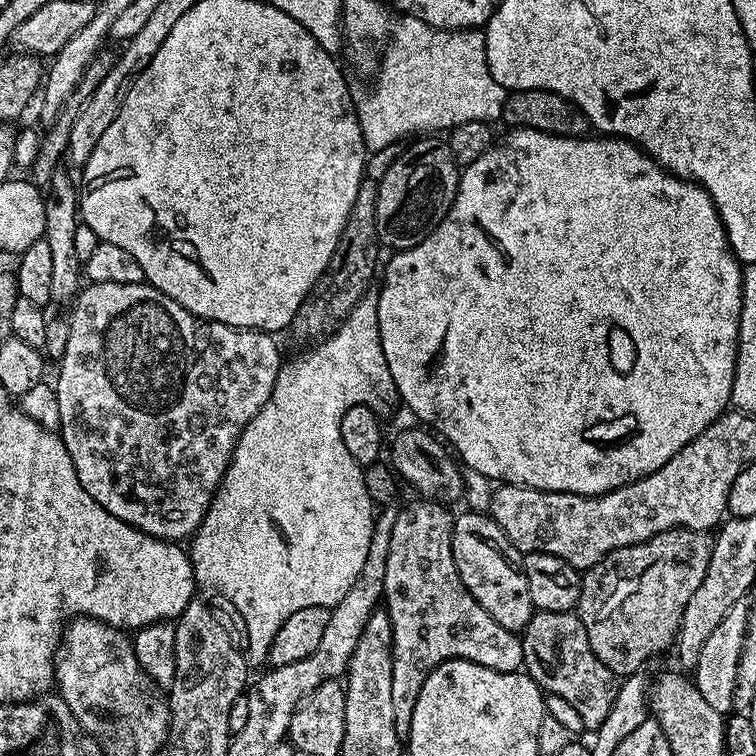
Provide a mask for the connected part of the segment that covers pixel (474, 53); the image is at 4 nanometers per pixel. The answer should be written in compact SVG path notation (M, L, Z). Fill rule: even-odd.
M405 15L403 19L390 33L390 39L380 58L379 69L374 76L376 85L373 86L372 93L355 101L365 149L369 153L376 152L391 143L407 141L417 134L434 134L430 132L457 128L462 126L462 122L499 121L503 114L506 90L498 82L494 82L490 66L486 66L483 31L475 28L435 28L422 22L417 16Z

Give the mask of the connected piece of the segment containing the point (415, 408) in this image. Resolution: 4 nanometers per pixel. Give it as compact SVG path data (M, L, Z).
M513 127L506 131L504 137L497 139L478 162L467 165L461 171L460 183L456 197L440 225L428 235L418 246L402 248L391 253L388 265L383 265L382 279L379 281L380 292L376 296L378 302L378 334L382 338L382 354L386 358L386 366L390 370L390 378L394 378L396 396L404 399L404 404L417 416L421 425L427 426L433 433L439 434L454 449L455 455L465 465L469 464L480 476L489 476L495 482L520 484L523 488L537 488L543 492L569 492L579 496L601 496L603 492L612 492L627 484L633 484L642 476L649 476L654 468L661 468L682 450L694 436L702 434L716 421L718 414L729 411L732 404L732 387L734 386L734 370L736 369L736 351L738 350L738 334L740 333L740 311L742 310L742 282L744 273L742 265L732 253L732 244L724 229L724 221L716 213L714 202L705 188L660 167L644 149L630 140L618 136L593 135L591 138L576 139L574 137L555 136L552 133L539 132L537 129Z

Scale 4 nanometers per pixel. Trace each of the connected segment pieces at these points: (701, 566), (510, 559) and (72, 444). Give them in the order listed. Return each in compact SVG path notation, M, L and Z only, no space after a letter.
M671 528L646 542L635 544L634 546L622 546L618 550L606 554L606 558L602 558L602 562L598 562L594 567L587 569L583 573L578 615L582 626L586 626L586 638L590 642L590 650L594 650L594 654L598 654L598 662L602 662L602 666L606 666L618 678L625 678L641 671L645 667L643 664L651 656L656 656L659 652L664 652L667 648L671 649L673 647L674 641L677 639L677 632L680 629L680 623L682 622L683 610L686 609L686 604L693 597L694 590L697 590L698 586L702 586L702 580L706 576L707 566L710 564L712 546L713 537L708 532L699 532L689 528Z
M464 512L453 519L452 549L454 566L458 566L458 578L462 578L462 586L466 586L466 590L478 602L478 606L482 606L482 610L486 610L486 614L490 614L490 618L494 618L498 626L517 634L523 633L534 611L530 585L526 582L525 553L516 549L510 538L506 538L504 531L492 521L491 515L484 513L483 516L480 512Z
M122 282L89 283L81 287L74 300L76 305L72 317L67 317L69 338L66 341L64 356L58 360L60 377L54 380L58 398L59 417L58 429L62 442L68 451L68 459L74 462L78 482L82 482L82 490L102 506L102 510L110 510L114 518L122 518L122 522L131 528L142 530L159 540L184 542L189 539L203 522L210 502L216 496L216 489L224 479L224 471L232 457L236 440L242 430L262 410L264 403L274 390L274 382L280 373L282 355L276 345L277 337L270 332L257 332L254 328L235 328L222 322L202 320L189 314L174 298L162 294L153 284L123 284Z

